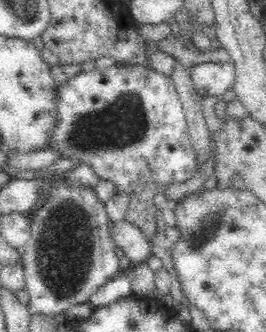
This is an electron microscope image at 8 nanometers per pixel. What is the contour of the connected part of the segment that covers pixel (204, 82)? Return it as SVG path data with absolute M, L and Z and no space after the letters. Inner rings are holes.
M206 62L190 67L192 80L198 94L206 96L228 96L236 78L234 62Z

